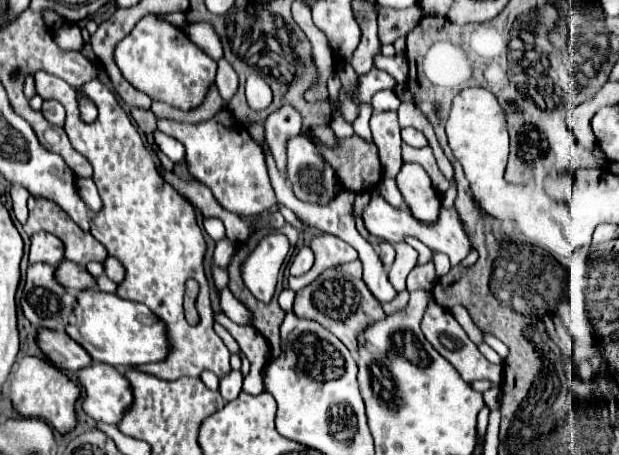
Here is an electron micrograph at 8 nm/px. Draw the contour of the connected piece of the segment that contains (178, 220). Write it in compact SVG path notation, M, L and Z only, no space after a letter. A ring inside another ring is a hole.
M37 72L35 86L41 98L59 100L65 106L65 132L71 140L71 146L93 166L91 178L99 190L103 208L93 214L89 232L107 248L107 254L115 256L127 270L117 294L121 298L145 304L167 324L169 334L173 334L173 350L167 360L159 364L147 364L137 370L155 374L163 380L199 376L203 370L211 370L215 376L223 378L231 372L231 352L213 330L215 314L211 308L209 282L203 268L207 244L201 228L197 226L193 206L159 176L151 150L145 146L137 126L131 122L107 86L103 86L99 80L91 80L83 86L83 92L97 104L99 110L97 120L91 124L81 122L77 94L67 82L53 74ZM187 278L195 278L200 286L196 302L199 302L197 308L201 322L197 326L189 326L183 314Z

